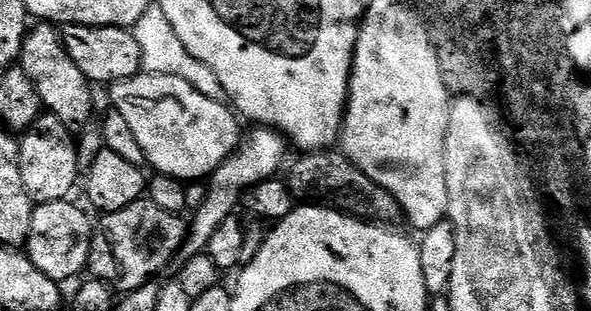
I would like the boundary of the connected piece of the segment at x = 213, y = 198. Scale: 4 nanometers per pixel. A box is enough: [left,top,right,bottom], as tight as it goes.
[181,127,289,258]

